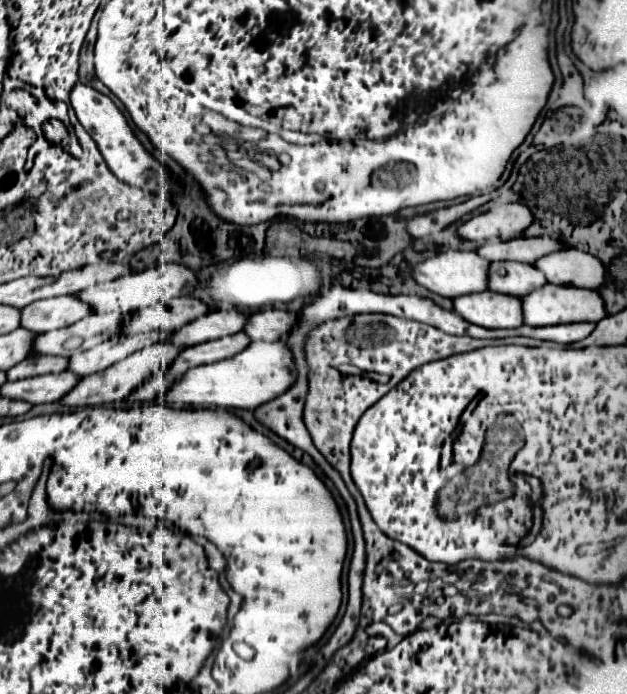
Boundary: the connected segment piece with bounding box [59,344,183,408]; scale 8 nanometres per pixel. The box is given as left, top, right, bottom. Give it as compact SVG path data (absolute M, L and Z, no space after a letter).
M153 344L149 348L137 350L135 354L115 362L115 366L109 366L107 370L101 370L99 374L91 374L91 376L81 378L77 382L77 386L71 388L63 396L63 400L59 400L59 404L71 406L71 408L87 408L87 406L105 406L105 404L113 404L113 402L121 402L135 386L139 386L139 382L149 378L155 370L173 362L173 358L175 358L175 354L179 354L179 350L183 350L183 348L169 346L169 344Z

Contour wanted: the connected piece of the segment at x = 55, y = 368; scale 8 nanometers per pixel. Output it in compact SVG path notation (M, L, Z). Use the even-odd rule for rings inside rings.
M29 354L23 362L7 370L7 380L21 380L21 378L33 378L51 372L63 372L65 368L67 368L67 358Z

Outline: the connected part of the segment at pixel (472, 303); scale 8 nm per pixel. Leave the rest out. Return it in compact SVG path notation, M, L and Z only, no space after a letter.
M497 292L457 296L453 310L467 322L483 328L517 328L523 324L521 300Z

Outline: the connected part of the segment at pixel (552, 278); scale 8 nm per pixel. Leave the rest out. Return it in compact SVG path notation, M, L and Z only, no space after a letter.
M559 250L557 254L547 254L539 258L535 264L539 272L547 278L549 284L577 286L577 288L599 288L603 282L603 264L581 250Z

